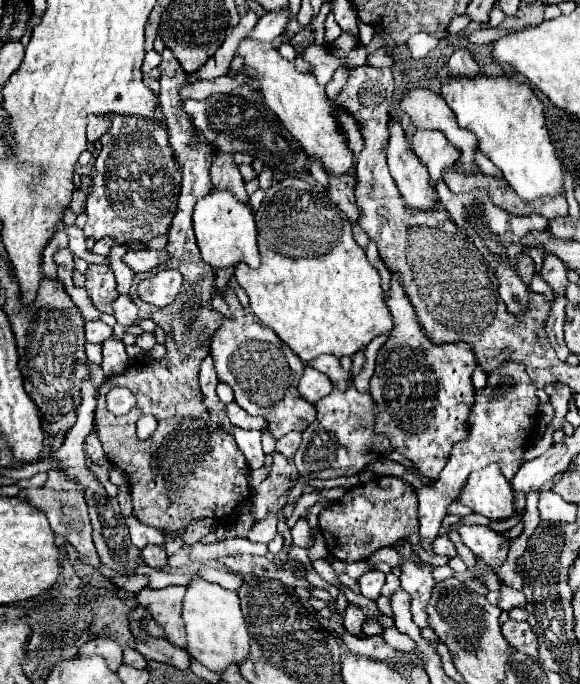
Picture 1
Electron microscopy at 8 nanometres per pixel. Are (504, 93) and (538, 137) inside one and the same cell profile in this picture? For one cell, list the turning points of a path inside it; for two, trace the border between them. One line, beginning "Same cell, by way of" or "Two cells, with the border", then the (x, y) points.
Same cell, by way of (515, 121)

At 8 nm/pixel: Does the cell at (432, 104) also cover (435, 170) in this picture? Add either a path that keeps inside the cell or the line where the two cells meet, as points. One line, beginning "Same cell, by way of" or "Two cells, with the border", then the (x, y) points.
Two cells, with the border (418, 129), (440, 130), (443, 132), (447, 140), (461, 151), (461, 157), (456, 164)

